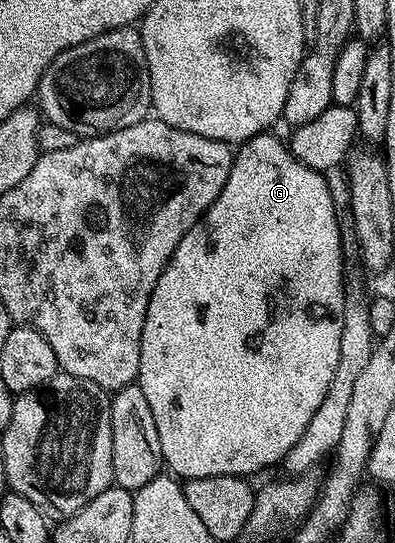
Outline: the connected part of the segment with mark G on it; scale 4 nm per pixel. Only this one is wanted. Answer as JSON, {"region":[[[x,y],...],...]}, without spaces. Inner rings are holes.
{"region":[[[274,134],[254,136],[235,151],[232,170],[228,174],[228,182],[224,182],[224,190],[220,190],[216,202],[208,206],[206,213],[191,226],[188,234],[180,238],[180,246],[176,246],[172,258],[166,263],[148,302],[136,383],[144,390],[152,418],[156,418],[165,467],[178,478],[246,478],[251,475],[249,472],[270,468],[277,460],[278,463],[285,461],[292,446],[296,446],[304,430],[308,430],[312,414],[320,410],[320,402],[324,402],[324,394],[328,394],[328,386],[332,386],[336,362],[340,362],[340,334],[344,330],[347,285],[344,276],[342,280],[342,232],[338,229],[334,196],[330,193],[330,184],[323,173],[304,166],[290,153],[283,141],[281,144],[276,137],[270,135]]]}

